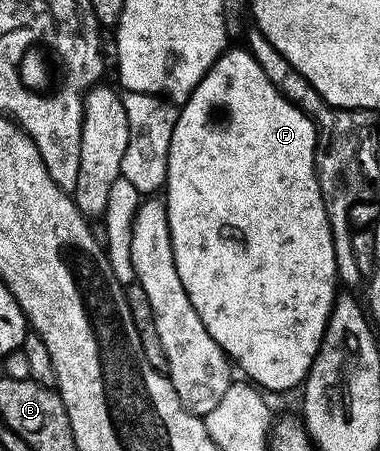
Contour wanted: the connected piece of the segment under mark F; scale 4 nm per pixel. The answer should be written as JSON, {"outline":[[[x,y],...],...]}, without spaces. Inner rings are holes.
{"outline":[[[231,47],[207,72],[197,91],[193,91],[191,98],[179,109],[177,127],[173,131],[173,143],[169,147],[165,204],[173,239],[173,251],[177,259],[177,275],[181,275],[181,283],[185,283],[185,291],[197,315],[201,315],[201,323],[205,323],[209,335],[217,339],[219,346],[227,352],[228,358],[237,366],[238,372],[240,369],[241,372],[248,373],[252,377],[248,378],[268,394],[283,393],[286,389],[297,388],[298,390],[306,382],[311,374],[315,356],[323,345],[327,324],[337,294],[340,292],[338,289],[341,289],[335,240],[329,215],[325,211],[325,199],[321,195],[321,183],[315,166],[315,148],[318,142],[319,132],[315,130],[315,124],[288,97],[281,95],[281,91],[277,91],[273,83],[269,83],[269,75],[265,75],[261,63],[257,63],[255,56],[246,48]],[[215,109],[223,113],[223,125],[214,125]]]}

